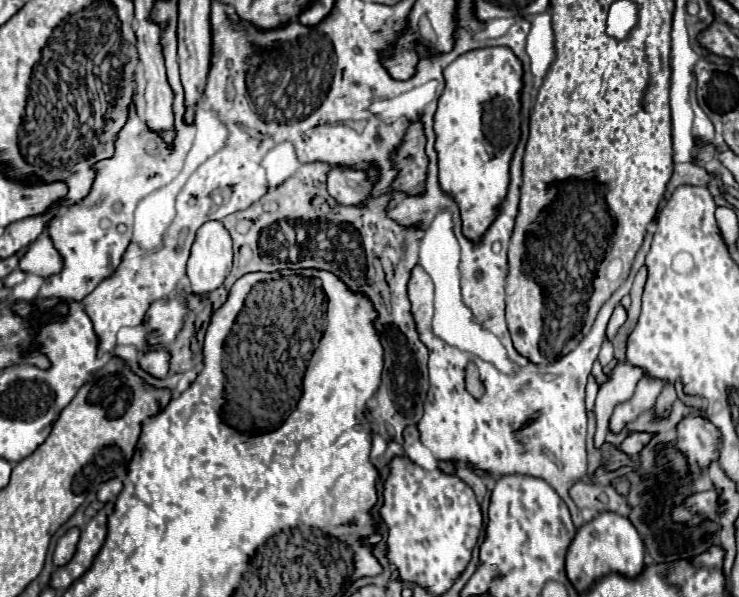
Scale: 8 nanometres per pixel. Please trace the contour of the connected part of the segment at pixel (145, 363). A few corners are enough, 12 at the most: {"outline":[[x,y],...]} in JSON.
{"outline":[[168,352],[140,356],[140,368],[154,378],[168,376]]}

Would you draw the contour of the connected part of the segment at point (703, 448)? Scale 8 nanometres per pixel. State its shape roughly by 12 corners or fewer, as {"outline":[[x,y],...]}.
{"outline":[[700,416],[678,424],[678,448],[690,464],[710,466],[720,434]]}

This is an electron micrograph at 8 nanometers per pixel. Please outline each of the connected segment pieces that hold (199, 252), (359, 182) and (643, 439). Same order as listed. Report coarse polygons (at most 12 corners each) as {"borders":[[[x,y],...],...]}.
{"borders":[[[206,222],[192,244],[194,296],[220,288],[232,270],[232,238]],[[336,166],[328,192],[340,204],[360,204],[372,190],[364,172]],[[632,434],[624,440],[622,452],[636,454],[650,434]]]}

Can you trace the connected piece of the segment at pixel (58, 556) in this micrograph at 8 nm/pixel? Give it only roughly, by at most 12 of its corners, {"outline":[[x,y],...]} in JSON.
{"outline":[[72,528],[58,540],[54,566],[62,568],[74,556],[80,530]]}

